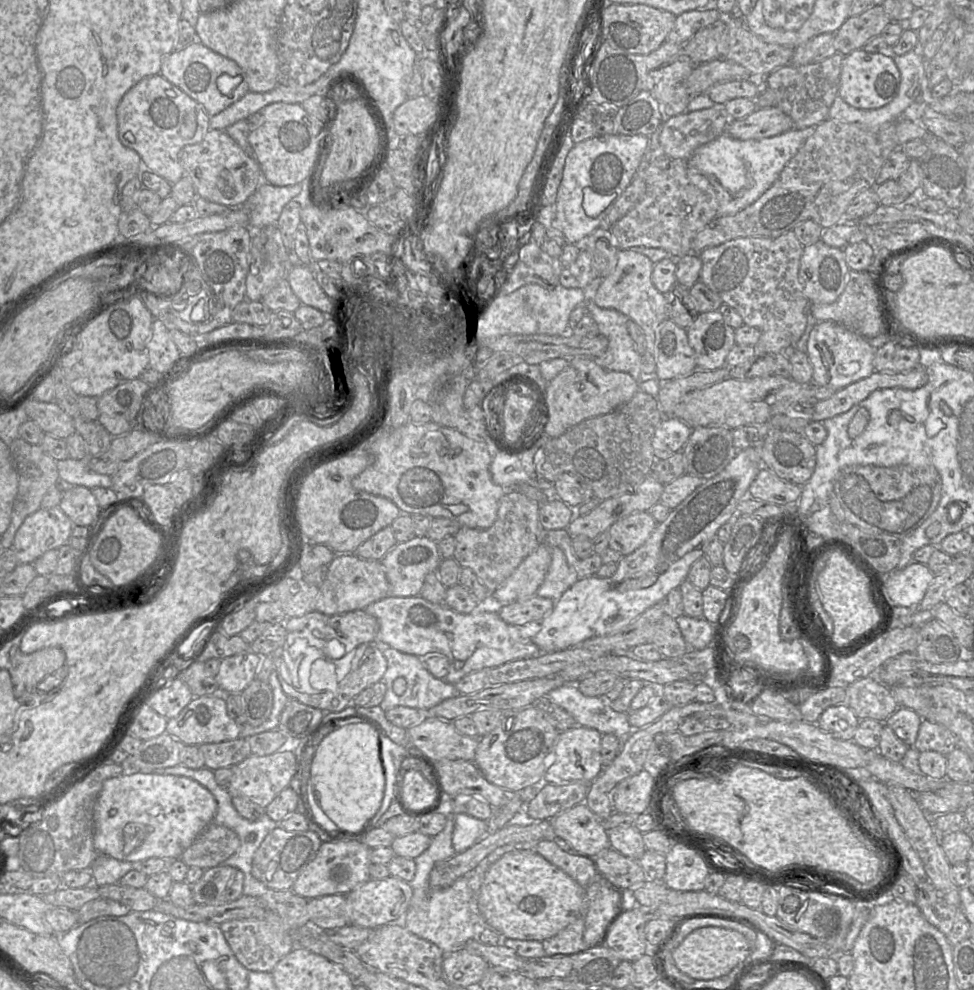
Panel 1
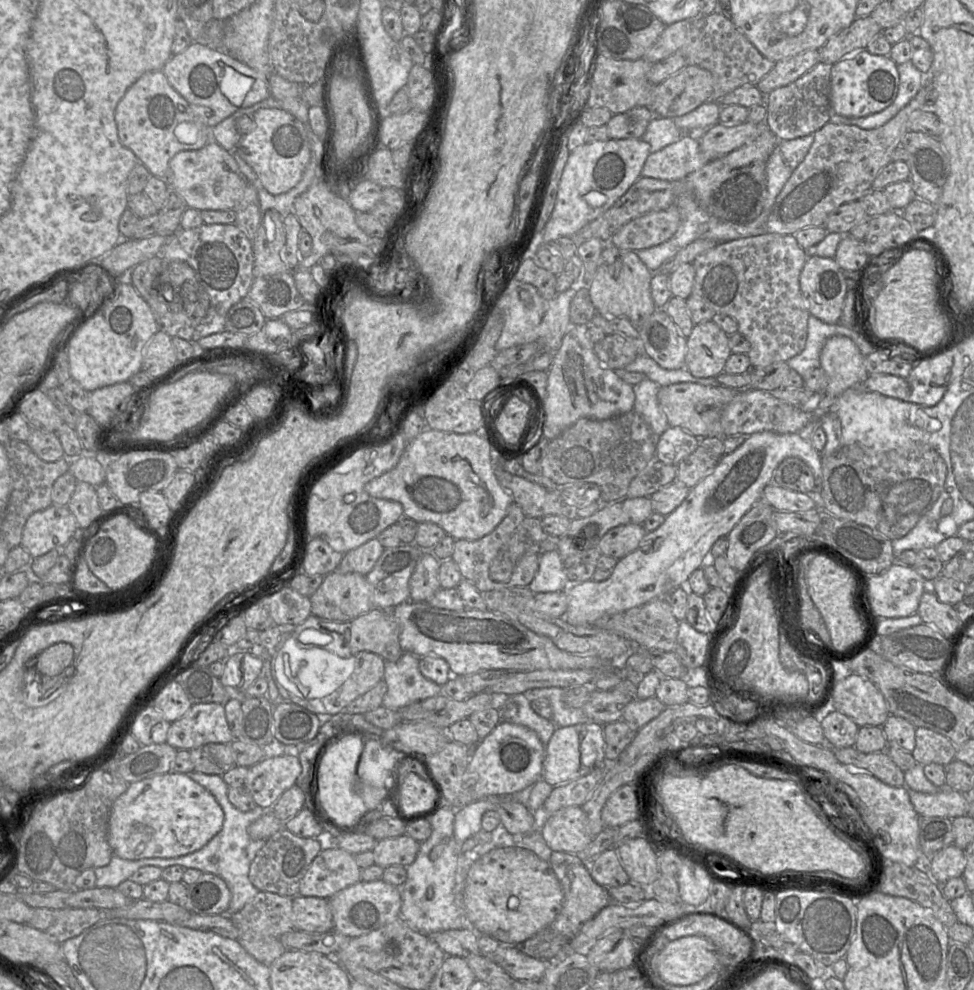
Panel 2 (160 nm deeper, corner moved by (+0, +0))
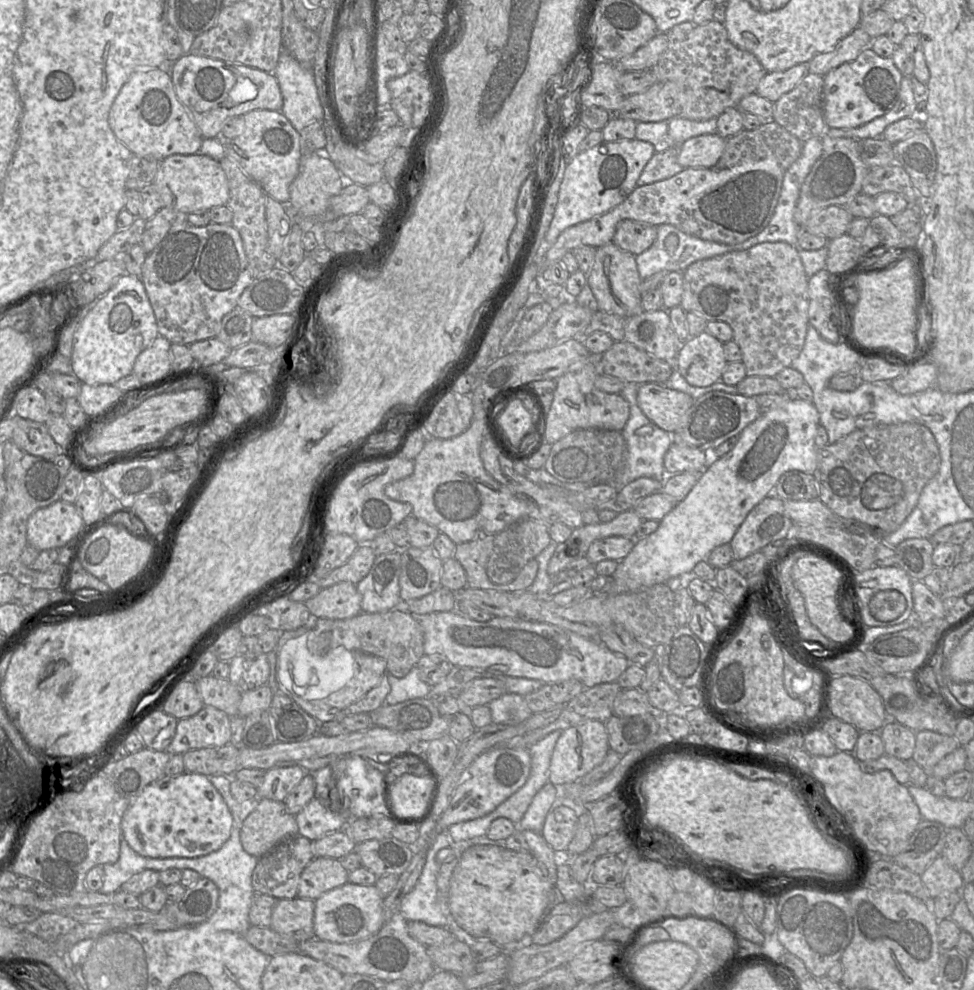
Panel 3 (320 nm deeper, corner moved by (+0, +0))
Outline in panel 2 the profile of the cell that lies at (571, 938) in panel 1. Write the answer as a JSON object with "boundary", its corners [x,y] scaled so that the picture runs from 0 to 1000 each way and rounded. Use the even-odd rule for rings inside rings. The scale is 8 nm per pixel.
{"boundary":[[[605,872],[576,873],[568,875],[568,880],[577,895],[579,906],[575,921],[563,937],[566,937],[566,939],[579,945],[581,948],[586,948],[602,930],[610,926],[628,909],[624,898],[614,893],[608,887],[605,880]]]}

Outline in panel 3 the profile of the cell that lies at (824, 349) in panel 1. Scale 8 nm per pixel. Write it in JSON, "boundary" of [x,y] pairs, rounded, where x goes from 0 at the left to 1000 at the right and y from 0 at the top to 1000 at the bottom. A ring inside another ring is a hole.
{"boundary":[[[812,402],[809,406],[799,409],[797,412],[791,413],[789,415],[783,415],[778,423],[776,423],[774,426],[770,427],[763,433],[763,435],[758,440],[756,449],[747,458],[739,463],[729,463],[728,470],[722,475],[716,488],[707,496],[704,502],[700,506],[695,508],[692,513],[681,522],[681,524],[677,527],[677,531],[674,536],[671,536],[667,540],[652,545],[652,549],[649,556],[641,565],[634,568],[634,572],[631,578],[626,583],[626,586],[619,596],[623,596],[623,598],[625,599],[654,598],[658,595],[663,595],[672,590],[684,589],[688,584],[691,583],[708,583],[711,580],[710,577],[715,570],[717,570],[721,566],[725,566],[730,557],[732,557],[739,551],[749,548],[753,541],[755,540],[769,517],[789,500],[794,500],[796,491],[800,483],[804,479],[809,476],[818,475],[828,479],[835,480],[839,471],[837,439],[839,436],[839,431],[841,429],[841,417],[836,408],[826,404],[822,404],[820,402]]]}

